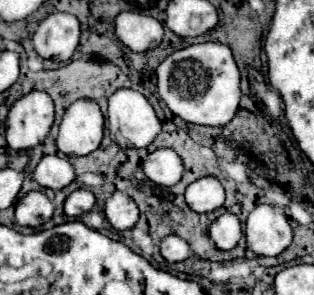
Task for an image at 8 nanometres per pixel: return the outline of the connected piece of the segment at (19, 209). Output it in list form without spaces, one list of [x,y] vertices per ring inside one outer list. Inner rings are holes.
[[[28,192],[16,202],[16,222],[20,226],[38,228],[52,218],[54,206],[44,192]]]

